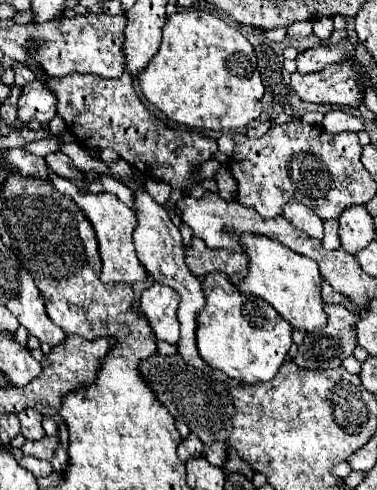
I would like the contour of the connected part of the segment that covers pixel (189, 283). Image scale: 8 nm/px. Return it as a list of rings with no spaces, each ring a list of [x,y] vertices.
[[[138,181],[136,183],[136,189],[134,189],[134,207],[136,207],[136,217],[138,217],[138,225],[134,229],[134,243],[136,243],[136,253],[138,253],[138,259],[142,261],[142,265],[148,269],[148,273],[154,277],[154,281],[158,283],[166,283],[168,287],[176,289],[182,297],[180,301],[180,307],[178,307],[178,321],[180,321],[180,341],[178,341],[178,353],[186,359],[188,365],[194,365],[198,369],[204,369],[208,375],[212,375],[214,379],[218,381],[224,381],[226,375],[224,373],[218,373],[218,371],[212,371],[204,361],[202,357],[198,355],[198,349],[196,349],[196,335],[194,335],[194,329],[196,329],[196,313],[204,307],[204,295],[202,295],[202,285],[198,281],[198,277],[194,277],[190,273],[190,269],[186,267],[184,263],[184,249],[182,249],[182,237],[180,237],[180,231],[178,227],[170,221],[168,213],[164,211],[162,205],[158,205],[150,193],[146,191],[146,185],[144,181]]]

